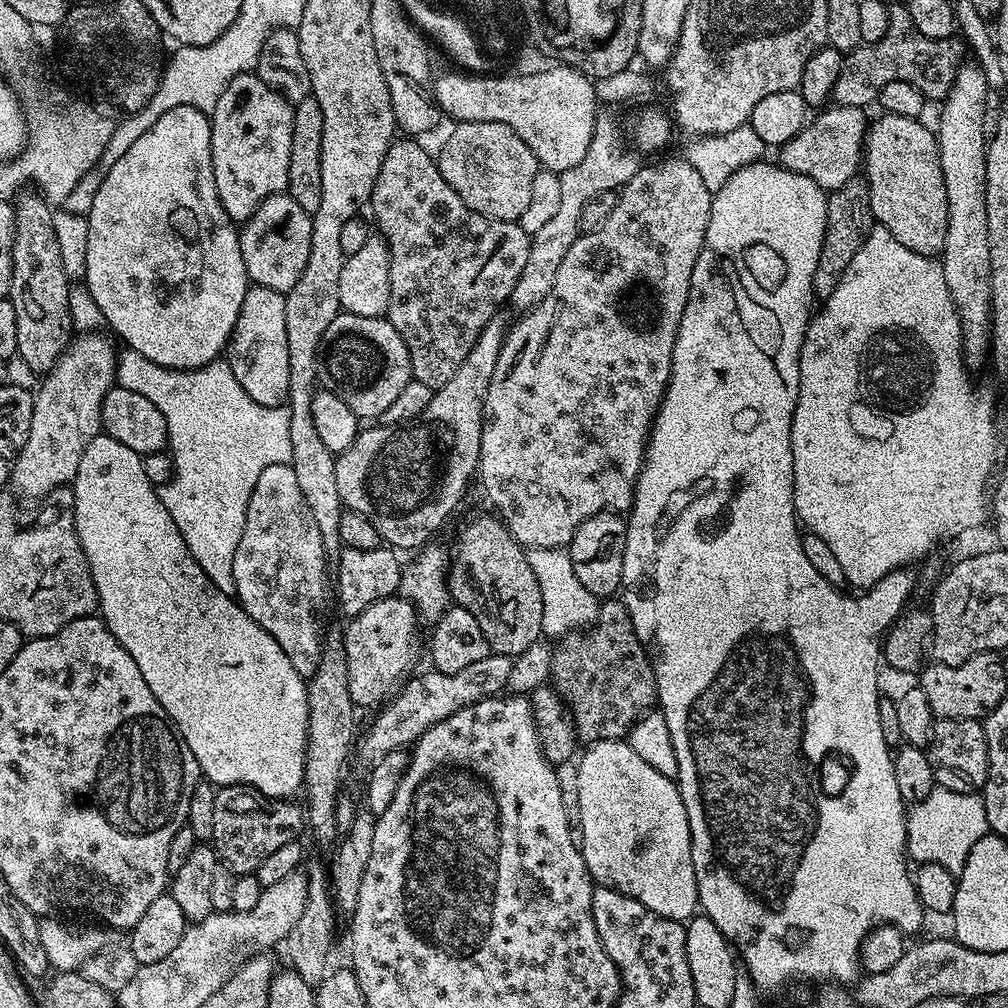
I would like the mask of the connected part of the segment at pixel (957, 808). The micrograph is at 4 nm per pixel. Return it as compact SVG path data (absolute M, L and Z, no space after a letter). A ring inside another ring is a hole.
M942 787L933 788L922 802L911 805L906 812L906 852L917 865L937 863L945 867L952 876L959 877L962 866L970 854L970 846L978 838L989 835L986 806L976 794L958 794Z

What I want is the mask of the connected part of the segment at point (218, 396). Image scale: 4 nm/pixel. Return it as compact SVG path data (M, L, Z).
M124 350L116 357L116 384L142 394L142 398L150 398L150 402L158 406L162 418L166 418L167 451L172 458L172 479L159 489L160 501L162 506L166 506L166 514L174 518L178 534L182 534L190 554L194 554L194 562L202 566L206 578L210 578L210 582L214 582L218 590L235 597L234 554L246 530L246 510L258 482L258 474L262 474L266 466L286 464L292 459L290 414L287 407L267 408L254 402L254 398L250 398L246 390L238 386L238 378L234 378L234 370L230 370L228 361L224 358L183 372L163 368L158 366L158 362L150 362L150 358L142 354Z

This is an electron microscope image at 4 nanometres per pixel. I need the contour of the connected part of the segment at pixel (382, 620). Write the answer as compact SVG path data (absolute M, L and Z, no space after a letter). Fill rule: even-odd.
M397 594L382 598L382 602L374 602L374 606L362 610L362 614L351 617L347 623L348 629L345 627L342 635L350 698L357 709L375 709L397 691L400 675L411 666L416 656L418 617L411 602Z

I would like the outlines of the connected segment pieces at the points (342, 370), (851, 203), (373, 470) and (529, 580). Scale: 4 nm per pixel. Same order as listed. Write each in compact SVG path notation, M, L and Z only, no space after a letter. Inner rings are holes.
M341 310L326 326L322 341L322 364L328 367L328 376L333 380L335 391L350 406L358 418L378 418L398 398L406 382L412 379L412 363L406 350L406 342L394 330L384 316L362 318L362 314L350 314Z
M853 178L840 188L831 189L828 196L828 213L826 214L826 230L822 238L822 254L818 254L818 266L814 270L813 293L817 297L829 296L842 278L846 266L850 266L850 258L858 254L862 242L868 237L868 231L874 227L870 210L870 194L868 181Z
M497 314L494 318L490 318L490 322L486 322L486 326L482 330L482 334L478 334L478 342L474 342L474 350L470 350L470 354L466 354L466 358L462 362L462 366L458 366L458 370L454 370L454 378L450 378L450 382L446 382L446 386L435 389L430 398L430 406L426 406L426 410L422 410L422 414L415 422L407 426L375 426L376 428L368 428L357 431L354 442L345 452L339 453L336 457L336 469L334 475L338 477L338 494L340 501L343 502L345 509L349 512L357 512L362 514L362 518L366 518L366 522L374 525L374 530L378 530L381 541L385 545L391 546L393 549L412 548L411 550L419 550L429 543L428 540L444 523L448 520L448 515L455 510L460 504L460 499L464 496L464 490L468 483L473 483L474 477L477 475L480 467L480 443L482 442L482 426L484 425L484 399L486 398L486 390L490 386L490 378L494 378L494 366L498 366L498 354L504 345L506 331L510 326L510 320L504 317L504 314Z
M499 515L476 516L468 520L460 528L456 536L456 549L450 552L448 566L448 594L451 603L457 608L470 610L474 614L478 626L482 626L482 634L486 634L489 649L497 656L515 658L522 650L530 650L542 636L542 598L538 590L538 582L528 565L525 549L510 534L510 530Z

